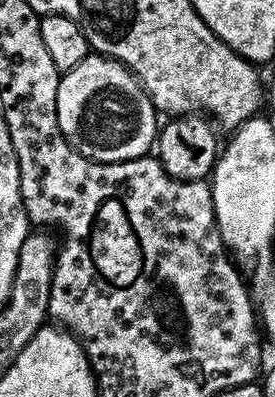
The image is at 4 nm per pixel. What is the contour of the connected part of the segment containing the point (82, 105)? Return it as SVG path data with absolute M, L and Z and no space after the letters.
M90 52L83 61L75 64L75 68L61 74L61 83L57 89L57 127L83 157L96 162L121 162L146 157L159 133L157 118L159 112L140 80L123 63L113 58Z

